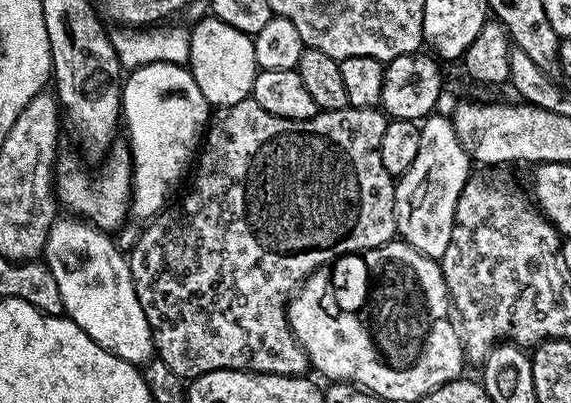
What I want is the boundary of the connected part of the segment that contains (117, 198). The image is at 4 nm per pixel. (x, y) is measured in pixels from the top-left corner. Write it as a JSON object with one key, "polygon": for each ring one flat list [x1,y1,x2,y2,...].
{"polygon":[[112,143,106,153,107,161,103,164,99,176,90,176,79,165,75,156,58,157,55,166,55,194,60,205,68,208,70,215,82,218,88,224,104,230,119,230,124,227,131,211,131,150,126,143]]}

